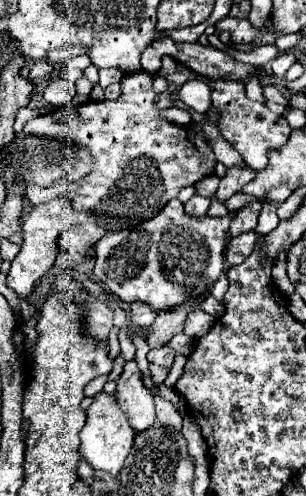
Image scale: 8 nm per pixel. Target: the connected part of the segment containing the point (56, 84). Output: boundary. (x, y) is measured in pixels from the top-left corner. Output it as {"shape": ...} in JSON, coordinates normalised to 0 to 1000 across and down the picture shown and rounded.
{"shape":[[[203,153],[163,157],[157,173],[144,181],[144,198],[170,214],[216,214],[235,206],[242,194],[248,194],[248,173],[235,165],[209,161]]]}

